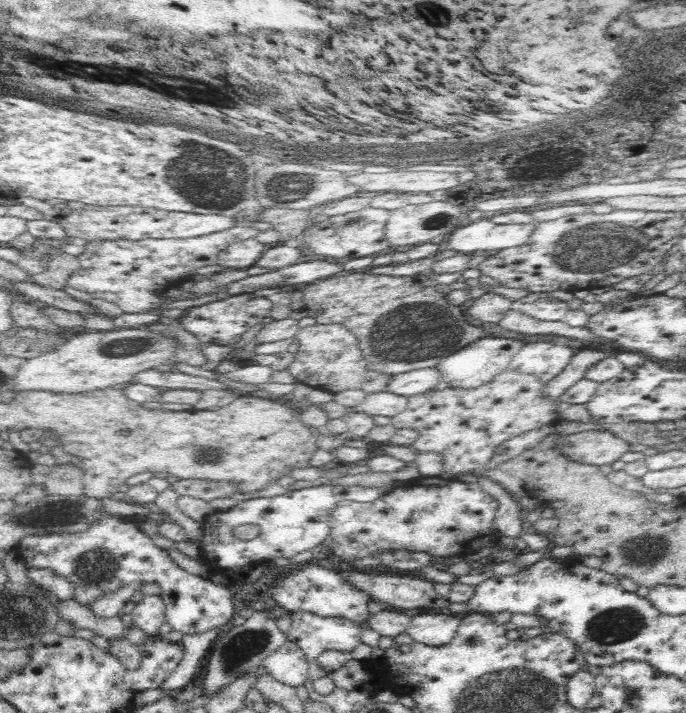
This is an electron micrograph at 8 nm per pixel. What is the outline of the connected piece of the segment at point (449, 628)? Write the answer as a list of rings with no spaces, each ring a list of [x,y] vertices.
[[[420,613],[411,617],[410,626],[405,630],[416,642],[426,646],[444,646],[453,638],[460,626],[461,618],[456,615]]]

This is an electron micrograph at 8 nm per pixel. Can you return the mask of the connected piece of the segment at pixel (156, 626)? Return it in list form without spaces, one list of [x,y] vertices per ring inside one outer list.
[[[144,595],[143,599],[135,604],[131,618],[134,626],[143,630],[148,637],[157,635],[162,624],[166,622],[165,604],[161,595]]]

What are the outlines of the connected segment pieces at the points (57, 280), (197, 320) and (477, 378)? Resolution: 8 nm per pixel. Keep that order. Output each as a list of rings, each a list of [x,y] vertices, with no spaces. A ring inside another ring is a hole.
[[[63,255],[51,259],[47,263],[47,270],[42,274],[34,274],[30,282],[54,290],[63,290],[67,286],[68,278],[79,268],[79,261],[73,256]]]
[[[252,293],[239,294],[224,297],[217,301],[210,301],[210,304],[191,307],[178,320],[194,337],[208,336],[212,344],[232,345],[241,340],[241,336],[246,330],[258,324],[262,318],[268,317],[271,306],[270,300],[262,298],[262,296],[256,296],[256,294]]]
[[[482,338],[444,358],[437,368],[448,386],[452,388],[478,388],[478,386],[488,384],[494,376],[498,376],[514,358],[514,354],[517,354],[523,347],[522,342],[510,340],[510,338]]]

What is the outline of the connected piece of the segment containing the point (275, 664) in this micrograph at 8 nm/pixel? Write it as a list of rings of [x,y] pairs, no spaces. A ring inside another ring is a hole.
[[[287,639],[278,650],[274,650],[268,658],[264,658],[260,667],[266,667],[266,671],[274,679],[294,689],[305,685],[309,678],[308,661],[302,649],[290,639]]]

